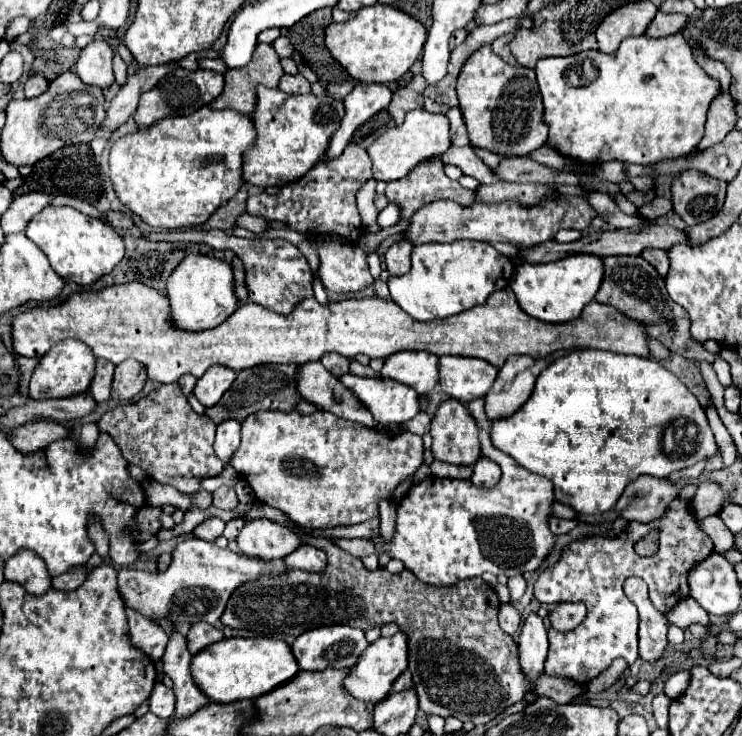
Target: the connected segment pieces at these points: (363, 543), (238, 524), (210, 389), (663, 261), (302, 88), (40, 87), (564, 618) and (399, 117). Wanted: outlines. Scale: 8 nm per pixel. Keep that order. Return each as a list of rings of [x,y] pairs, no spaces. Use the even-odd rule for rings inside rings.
[[[331,538],[331,542],[360,559],[376,553],[374,539],[354,538],[350,540],[347,538]]]
[[[231,519],[231,521],[227,521],[227,527],[225,527],[223,535],[225,535],[229,541],[235,541],[243,525],[245,525],[245,521],[243,521],[243,519]]]
[[[213,365],[211,369],[207,369],[207,373],[197,381],[193,395],[205,405],[211,407],[215,405],[223,393],[231,387],[231,383],[235,381],[235,371],[221,367],[221,365]]]
[[[653,249],[653,251],[645,251],[643,257],[665,277],[667,271],[669,271],[669,257],[665,251],[659,251],[659,249]]]
[[[283,75],[279,81],[279,89],[285,93],[311,93],[311,83],[301,75]]]
[[[31,75],[25,83],[23,93],[27,99],[33,99],[33,97],[39,97],[43,91],[47,91],[47,87],[49,87],[49,81],[43,75]]]
[[[559,603],[551,613],[551,627],[557,631],[571,631],[585,619],[585,605],[583,603]]]
[[[415,75],[405,87],[399,87],[393,93],[393,101],[389,103],[387,111],[395,119],[397,125],[403,123],[403,117],[405,117],[407,111],[423,107],[423,91],[425,91],[425,87],[427,87],[427,83],[425,83],[423,75]]]

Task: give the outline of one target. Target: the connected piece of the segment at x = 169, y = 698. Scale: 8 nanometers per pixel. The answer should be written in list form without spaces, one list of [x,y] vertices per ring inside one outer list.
[[[157,681],[149,697],[149,707],[151,707],[151,713],[155,713],[157,717],[171,717],[175,711],[173,689],[167,689],[161,681]]]

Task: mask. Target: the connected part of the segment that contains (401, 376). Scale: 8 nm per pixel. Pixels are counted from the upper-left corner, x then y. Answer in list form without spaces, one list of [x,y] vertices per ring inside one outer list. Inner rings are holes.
[[[401,351],[385,359],[381,377],[411,385],[419,395],[431,393],[439,381],[439,357],[427,351]]]

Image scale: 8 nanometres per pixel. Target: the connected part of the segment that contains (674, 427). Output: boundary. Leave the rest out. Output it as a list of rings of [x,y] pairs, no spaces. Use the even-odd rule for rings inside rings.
[[[581,349],[553,361],[537,377],[527,403],[509,419],[493,423],[491,441],[527,471],[551,479],[555,483],[555,499],[583,515],[599,515],[615,507],[623,489],[639,475],[667,477],[719,453],[701,403],[677,375],[655,359],[601,349]]]

